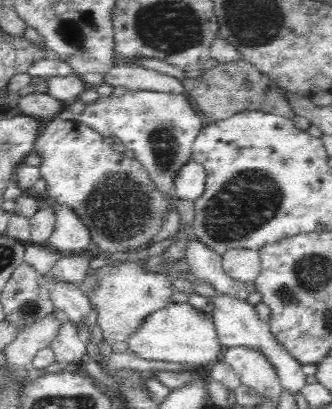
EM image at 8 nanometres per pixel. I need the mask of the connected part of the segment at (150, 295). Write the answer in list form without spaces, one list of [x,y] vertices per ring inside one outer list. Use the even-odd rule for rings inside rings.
[[[169,247],[158,256],[161,258],[159,265],[167,269],[163,273],[148,270],[146,267],[149,259],[147,259],[114,261],[96,270],[90,268],[84,276],[81,284],[86,287],[85,294],[89,298],[90,306],[97,311],[97,325],[102,332],[103,342],[109,344],[112,353],[133,355],[129,341],[138,328],[151,314],[173,306],[173,294],[176,289],[172,286],[172,281],[177,279],[178,275],[183,279],[182,275],[193,274],[185,258],[165,261],[167,250]]]

